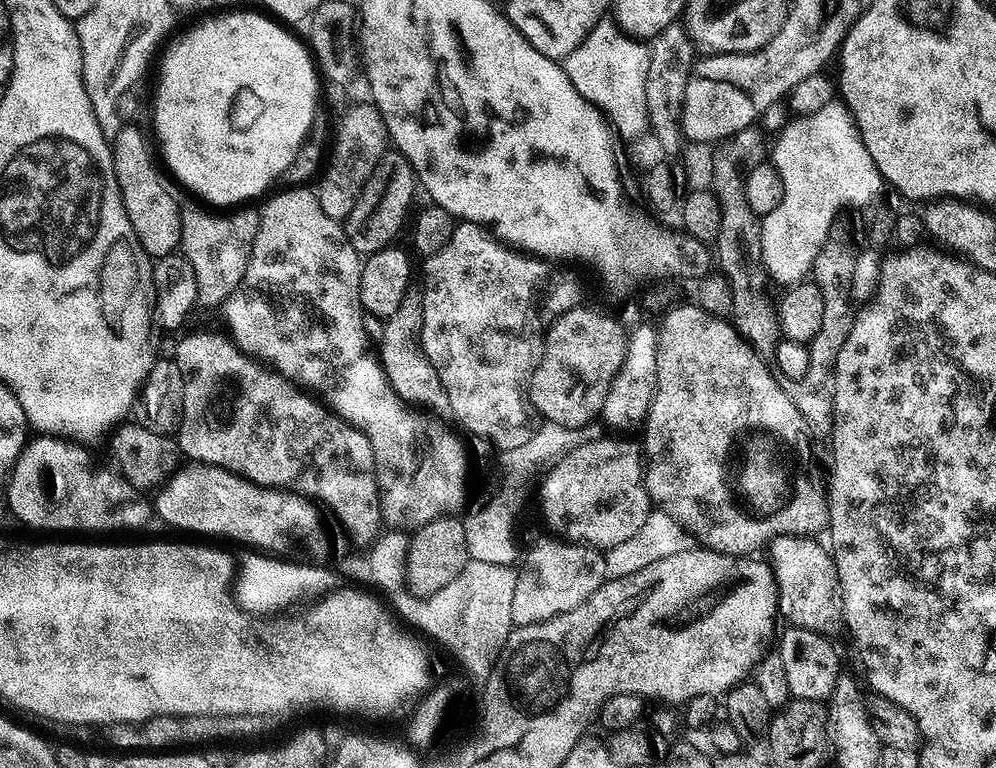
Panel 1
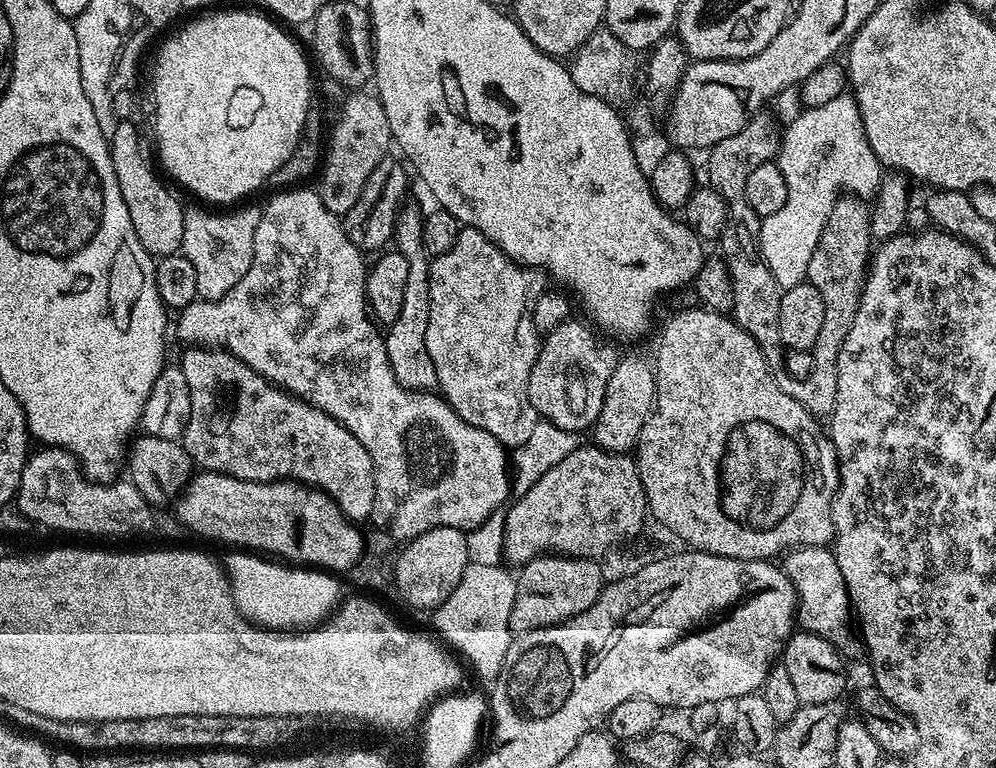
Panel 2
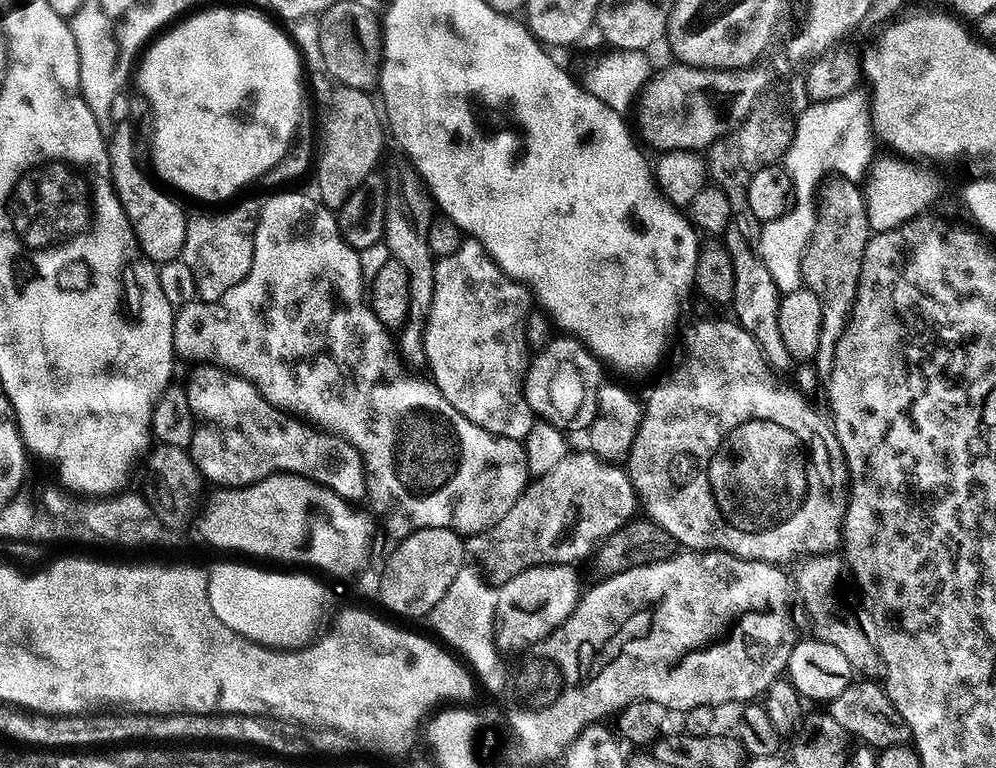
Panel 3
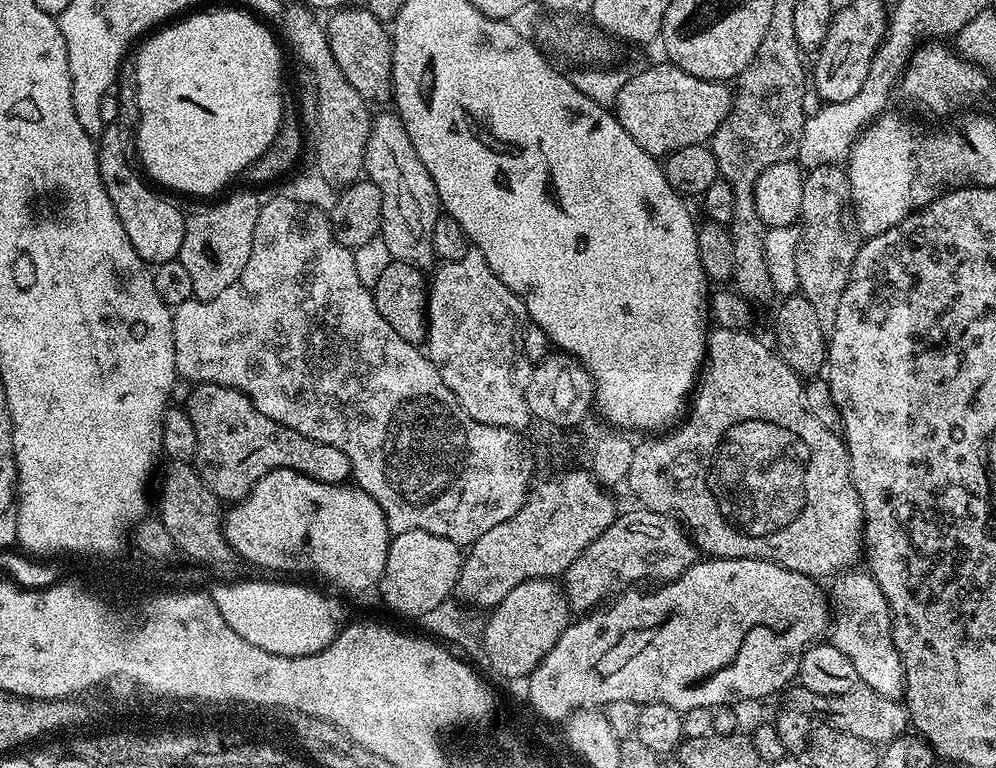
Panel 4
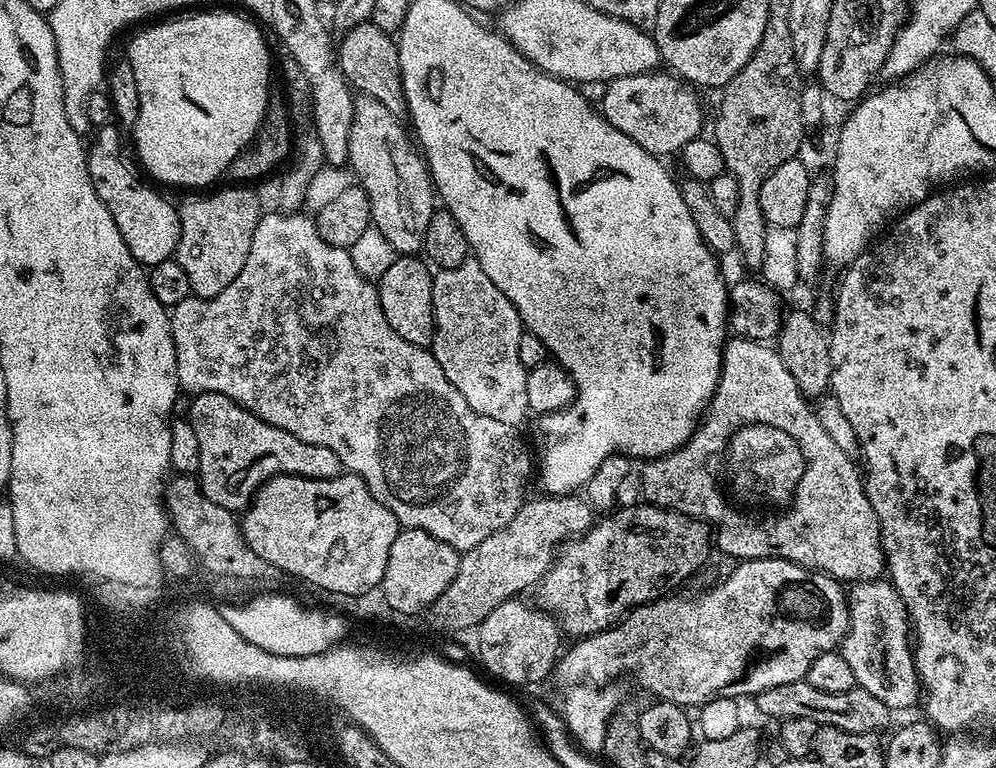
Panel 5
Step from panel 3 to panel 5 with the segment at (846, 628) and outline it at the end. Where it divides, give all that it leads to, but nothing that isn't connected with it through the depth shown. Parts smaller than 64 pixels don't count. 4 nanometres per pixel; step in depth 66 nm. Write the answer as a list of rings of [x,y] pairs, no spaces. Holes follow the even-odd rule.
[[[884,578],[861,580],[853,583],[847,589],[846,595],[848,597],[848,632],[844,636],[842,655],[846,658],[846,662],[850,662],[850,670],[854,670],[857,685],[870,690],[870,694],[874,694],[874,698],[879,698],[881,702],[886,702],[886,706],[890,710],[912,708],[915,704],[917,707],[918,701],[922,696],[922,689],[920,678],[916,674],[914,648],[910,643],[908,611],[902,602],[902,598],[891,583]]]

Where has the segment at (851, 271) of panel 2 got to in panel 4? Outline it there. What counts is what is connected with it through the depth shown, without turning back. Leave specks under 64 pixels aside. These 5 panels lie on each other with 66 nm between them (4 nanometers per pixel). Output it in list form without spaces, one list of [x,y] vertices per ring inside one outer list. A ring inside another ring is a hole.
[[[819,164],[804,172],[802,186],[802,210],[798,221],[800,237],[796,243],[794,266],[798,270],[799,291],[814,306],[814,314],[818,314],[818,322],[825,330],[834,326],[834,318],[838,314],[838,302],[842,302],[842,290],[846,290],[846,282],[850,278],[850,270],[854,266],[858,236],[850,223],[850,186],[848,173],[840,164]]]

